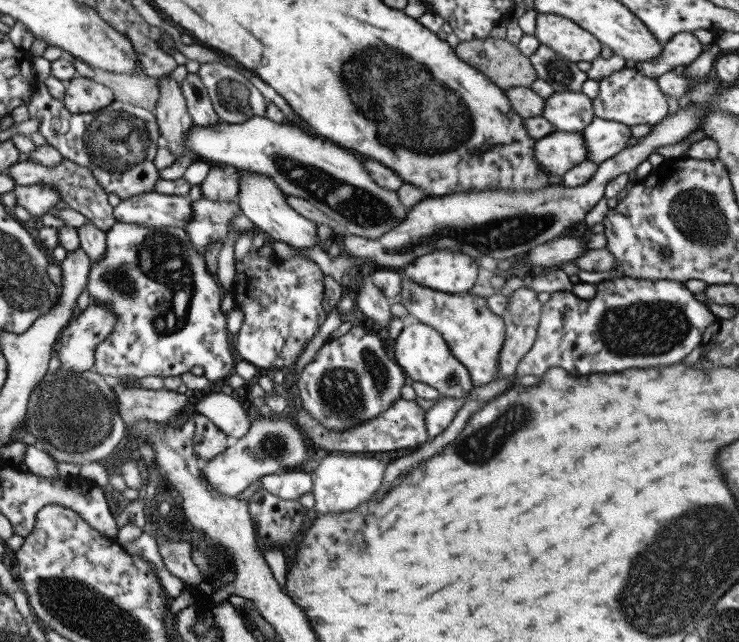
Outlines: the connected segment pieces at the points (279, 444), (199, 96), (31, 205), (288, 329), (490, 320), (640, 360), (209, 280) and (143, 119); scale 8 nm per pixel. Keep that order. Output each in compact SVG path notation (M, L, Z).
M284 417L255 418L251 421L248 434L238 439L236 445L227 447L224 452L203 463L202 475L216 491L228 497L238 497L252 483L270 474L284 473L306 460L308 450L312 448L310 440L303 430L292 428Z
M188 73L184 78L181 89L187 102L187 110L195 126L210 128L220 121L204 83L196 73Z
M48 185L16 186L14 188L17 204L22 205L31 216L40 218L61 200L59 192Z
M254 246L242 261L235 261L235 279L233 292L235 307L245 314L245 321L236 338L236 350L243 360L252 363L255 367L279 370L284 366L292 368L300 354L317 334L320 325L326 320L328 312L324 310L324 273L316 262L304 257L304 254L294 254L290 260L278 261L273 256L263 258L259 256Z
M402 269L399 273L402 275L401 303L419 322L430 325L442 335L456 360L468 369L473 384L482 387L499 378L498 359L505 343L504 317L494 314L484 297L472 295L470 291L450 294L432 290L406 278Z
M614 277L613 279L605 279L595 284L596 292L591 299L579 298L572 291L556 291L542 305L540 322L537 328L537 335L532 348L520 359L517 366L517 374L520 377L526 374L541 377L549 368L560 367L564 370L565 375L596 374L596 372L622 372L628 368L650 368L650 366L668 366L668 364L676 364L680 362L684 356L690 354L702 342L702 335L711 322L718 317L703 303L700 302L695 294L690 292L683 282L675 280L650 280L635 279L632 277Z
M117 222L105 232L106 252L104 258L96 264L92 264L90 269L87 288L91 301L101 302L105 308L116 315L114 328L110 334L95 348L94 371L104 376L117 376L118 378L142 378L145 376L180 376L194 368L202 366L206 372L209 381L215 381L225 376L231 376L234 373L234 358L228 348L228 331L226 329L227 314L220 309L222 294L220 286L216 284L216 279L206 270L205 259L200 256L197 248L189 239L188 233L183 228L174 228L172 226L156 228L154 226L142 226L141 224L130 224L129 222Z
M44 83L35 85L26 105L30 119L40 121L39 134L46 138L46 142L61 152L64 159L91 169L107 193L117 194L124 200L155 190L161 177L153 159L161 139L152 112L132 104L113 102L109 106L118 106L118 112L106 112L101 108L92 113L73 114L66 110L62 100L48 92Z

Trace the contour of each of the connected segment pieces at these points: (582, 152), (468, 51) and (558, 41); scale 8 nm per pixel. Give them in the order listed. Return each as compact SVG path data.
M554 131L537 139L534 154L549 175L561 177L567 170L586 161L589 150L582 131Z
M492 37L472 41L461 41L454 52L460 60L466 60L470 66L477 68L486 75L494 84L505 91L512 87L530 87L539 78L536 69L528 57L523 56L514 43L498 40Z
M536 14L535 38L572 62L592 62L601 56L602 44L572 20L554 14Z

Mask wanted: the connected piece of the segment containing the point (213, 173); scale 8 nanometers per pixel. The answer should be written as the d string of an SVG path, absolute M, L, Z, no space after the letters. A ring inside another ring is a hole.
M212 164L207 177L201 182L202 194L208 200L223 200L230 202L239 195L240 171L230 169L229 166Z

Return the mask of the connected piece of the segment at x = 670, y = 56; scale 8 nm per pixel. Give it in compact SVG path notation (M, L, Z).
M681 32L674 35L662 46L662 55L650 62L639 62L638 72L642 76L657 79L668 71L676 70L682 65L688 66L702 54L703 44L694 33Z

